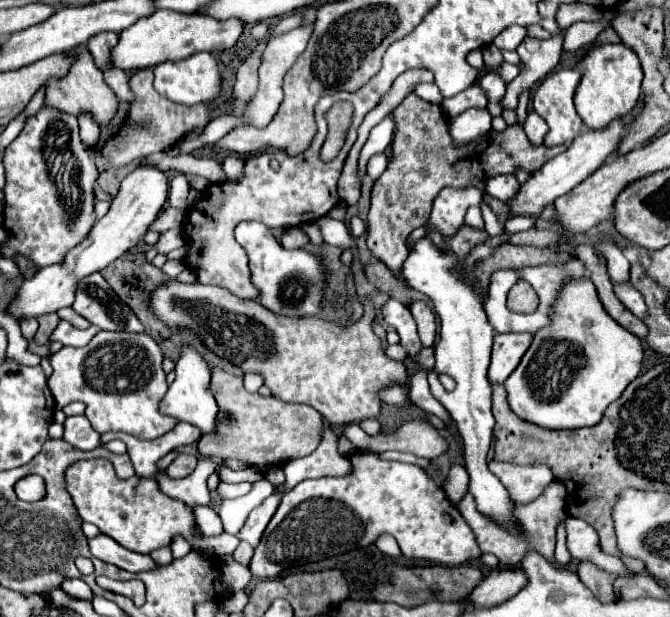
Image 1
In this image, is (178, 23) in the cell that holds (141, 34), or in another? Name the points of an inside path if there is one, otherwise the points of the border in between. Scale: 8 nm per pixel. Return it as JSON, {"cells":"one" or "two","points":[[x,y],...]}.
{"cells":"one","points":[[145,39]]}

